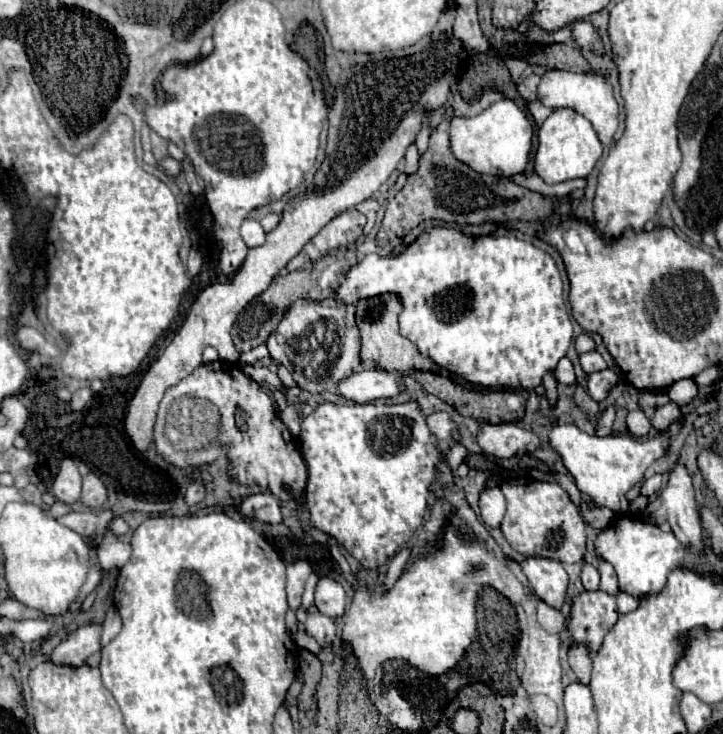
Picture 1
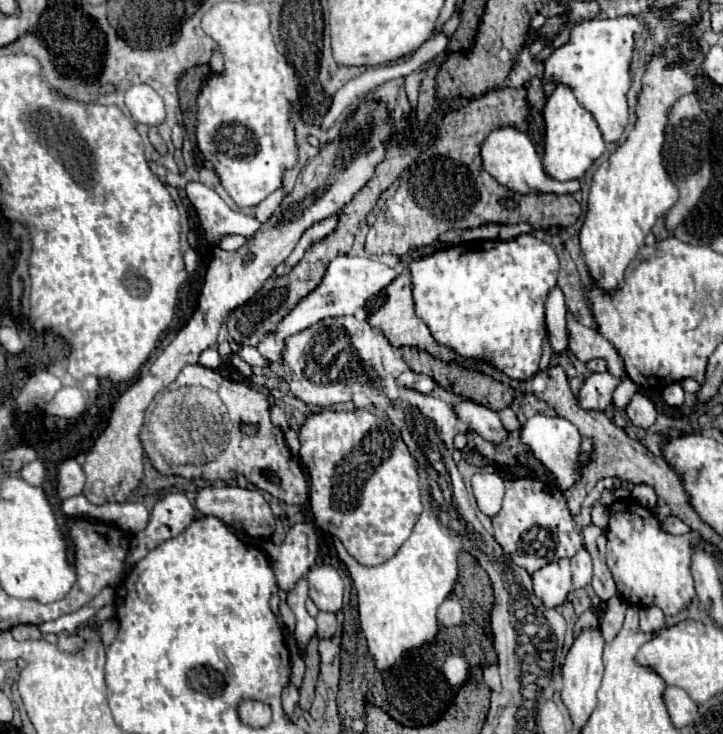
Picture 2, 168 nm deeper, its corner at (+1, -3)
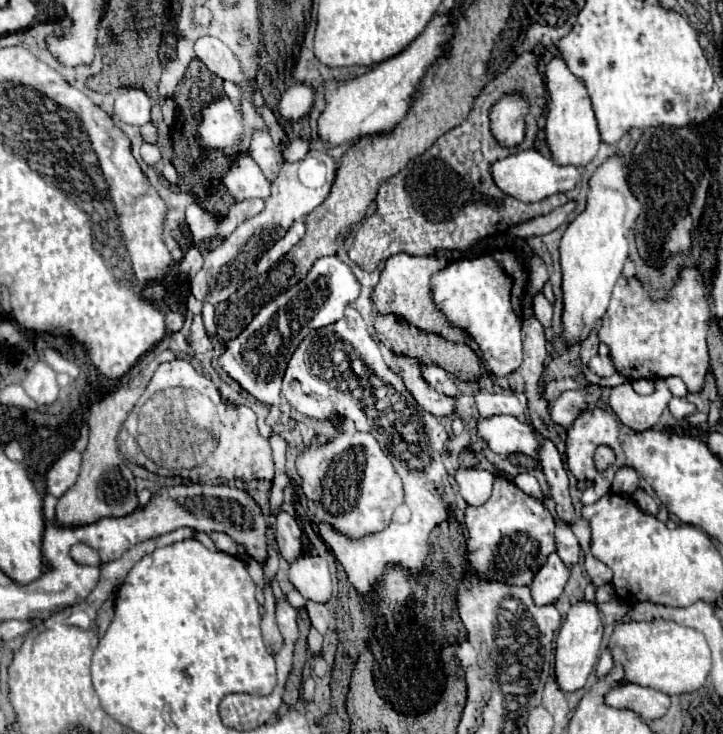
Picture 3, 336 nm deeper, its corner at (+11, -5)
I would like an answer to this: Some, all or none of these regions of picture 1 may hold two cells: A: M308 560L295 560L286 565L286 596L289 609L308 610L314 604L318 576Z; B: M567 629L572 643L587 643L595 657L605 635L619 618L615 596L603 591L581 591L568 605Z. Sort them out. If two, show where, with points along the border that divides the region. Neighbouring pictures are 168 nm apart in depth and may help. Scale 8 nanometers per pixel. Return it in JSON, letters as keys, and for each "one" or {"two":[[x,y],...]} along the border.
{"A":{"two":[[313,573],[308,576],[304,583],[300,607]]},"B":"one"}

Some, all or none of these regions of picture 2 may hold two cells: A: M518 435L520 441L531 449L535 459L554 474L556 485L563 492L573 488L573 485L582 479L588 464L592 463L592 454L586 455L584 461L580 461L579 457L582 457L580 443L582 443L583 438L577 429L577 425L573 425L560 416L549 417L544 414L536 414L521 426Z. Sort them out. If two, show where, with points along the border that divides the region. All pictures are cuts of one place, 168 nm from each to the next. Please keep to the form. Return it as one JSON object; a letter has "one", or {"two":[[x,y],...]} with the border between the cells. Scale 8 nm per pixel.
{"A":"one"}

